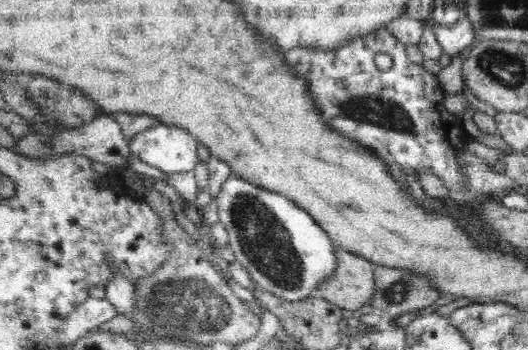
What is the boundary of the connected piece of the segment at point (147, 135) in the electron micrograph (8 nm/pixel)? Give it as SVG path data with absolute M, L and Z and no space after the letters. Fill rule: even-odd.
M164 124L157 125L152 129L139 133L128 143L129 150L134 157L153 166L153 168L161 169L167 174L185 173L194 171L197 164L200 163L197 149L200 143L191 133L185 129Z

